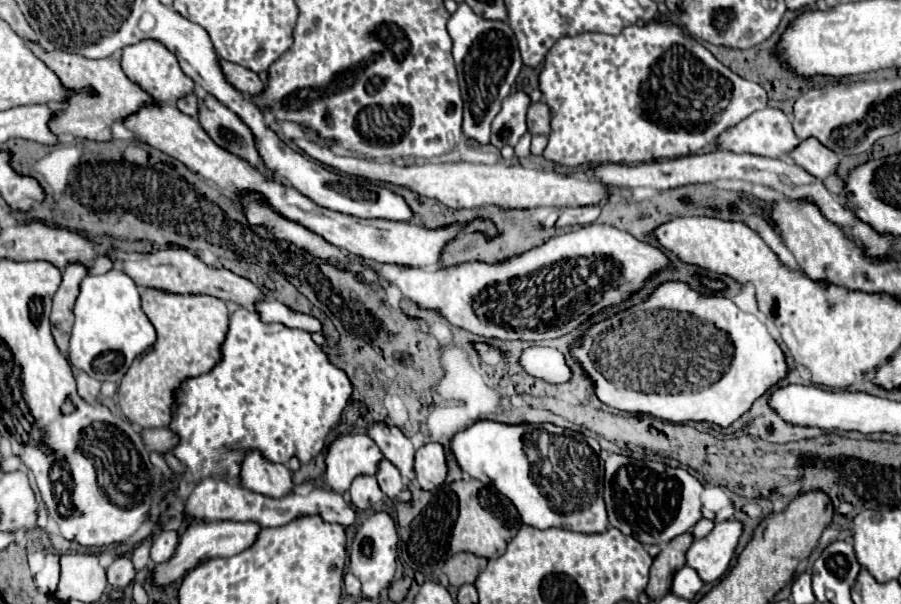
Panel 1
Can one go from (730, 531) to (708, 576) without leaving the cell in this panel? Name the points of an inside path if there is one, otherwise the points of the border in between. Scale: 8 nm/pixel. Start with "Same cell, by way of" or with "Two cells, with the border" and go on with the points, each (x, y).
Same cell, by way of (719, 566)

